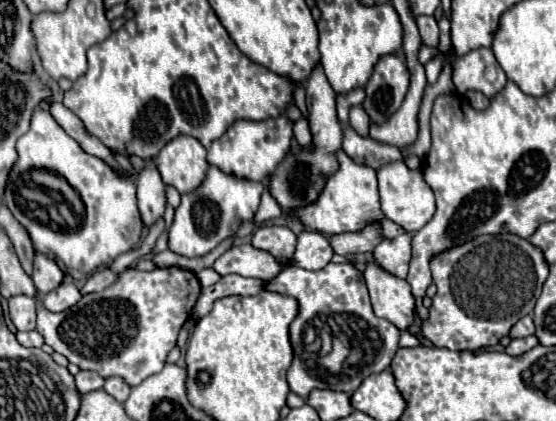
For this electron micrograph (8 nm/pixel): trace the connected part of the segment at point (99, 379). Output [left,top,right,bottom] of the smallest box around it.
[75,370,105,394]

